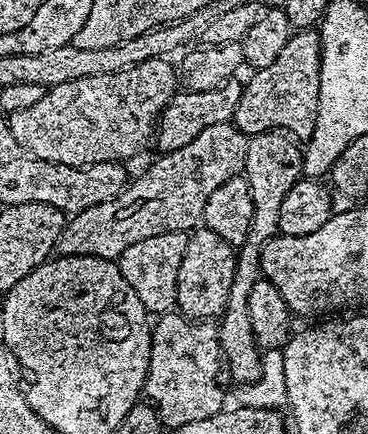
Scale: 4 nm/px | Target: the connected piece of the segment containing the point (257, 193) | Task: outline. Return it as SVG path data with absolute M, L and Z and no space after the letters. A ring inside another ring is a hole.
M276 131L249 136L244 178L248 181L248 189L252 193L252 225L248 229L245 243L237 248L236 273L232 277L232 289L228 293L226 312L220 316L218 327L218 341L222 345L228 375L230 371L231 377L238 385L258 381L264 371L262 369L264 355L252 333L252 317L248 317L248 297L252 293L252 285L256 285L260 277L262 248L279 234L280 201L284 201L284 193L288 193L288 189L292 189L292 185L300 177L301 169L302 151L293 138Z

